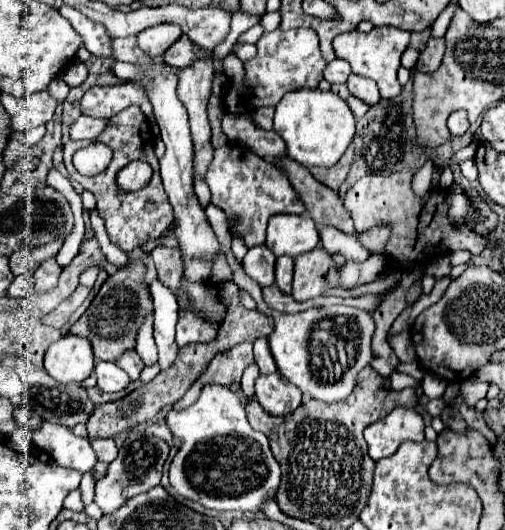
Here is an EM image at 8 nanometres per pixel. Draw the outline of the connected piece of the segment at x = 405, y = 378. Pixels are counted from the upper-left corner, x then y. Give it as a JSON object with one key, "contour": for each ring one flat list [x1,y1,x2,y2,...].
{"contour":[[393,373,389,379,391,379,391,385,393,385,395,391,403,391,403,389,407,389,407,387,417,389,417,387,421,385,419,379,415,379,415,377,411,377,411,375,405,375,405,373]]}

